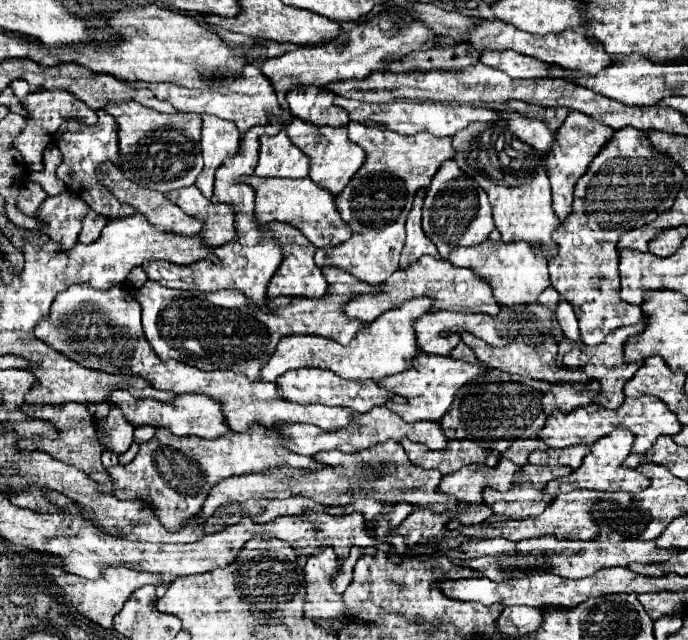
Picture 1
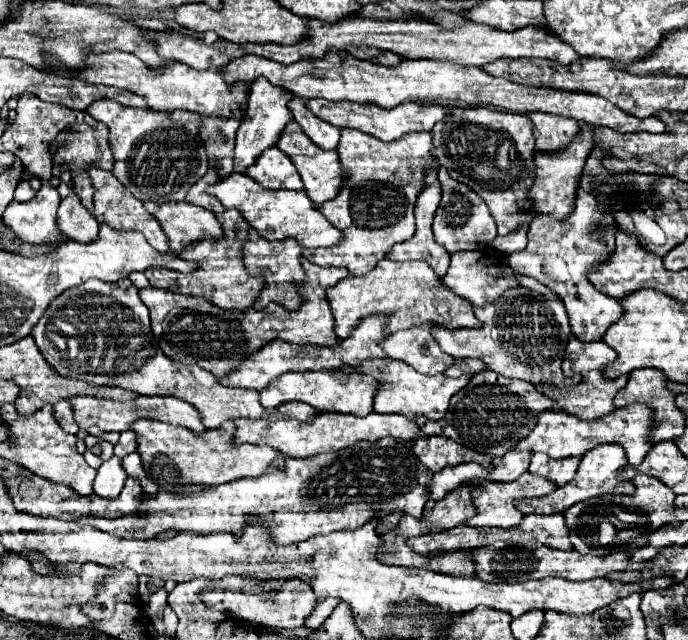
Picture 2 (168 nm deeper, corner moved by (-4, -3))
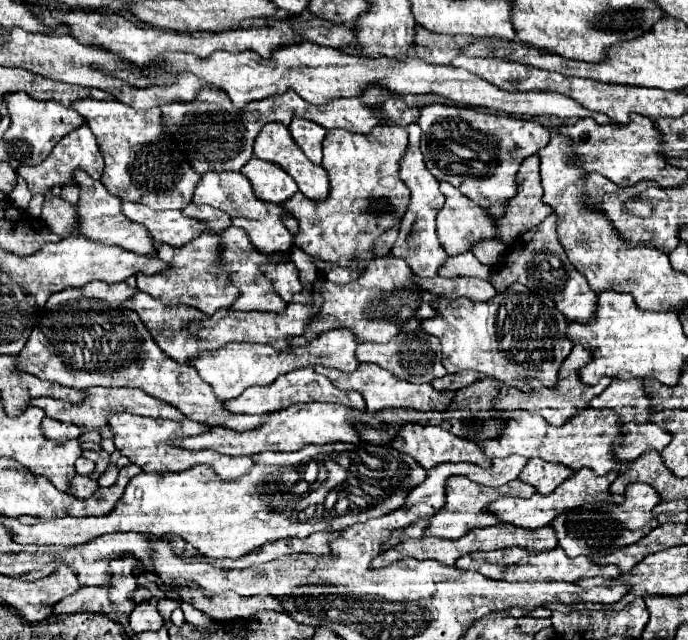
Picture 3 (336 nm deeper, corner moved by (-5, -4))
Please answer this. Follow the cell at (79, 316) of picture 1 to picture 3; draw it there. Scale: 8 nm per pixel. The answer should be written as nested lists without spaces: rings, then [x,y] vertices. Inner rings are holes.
[[[91,281],[85,287],[79,289],[65,289],[49,297],[45,303],[45,309],[41,311],[41,321],[31,331],[27,345],[19,353],[19,371],[37,375],[39,379],[55,381],[59,385],[75,387],[75,389],[87,389],[93,385],[99,387],[137,387],[145,391],[151,397],[157,397],[159,401],[165,401],[173,407],[177,407],[185,417],[205,423],[209,427],[227,427],[235,431],[249,431],[255,429],[265,415],[235,415],[223,409],[221,401],[213,395],[213,389],[197,375],[197,371],[191,365],[181,365],[173,359],[169,359],[159,345],[153,341],[145,325],[139,321],[135,311],[129,311],[117,303],[123,303],[133,297],[137,289],[129,287],[127,283],[103,283],[103,281]]]

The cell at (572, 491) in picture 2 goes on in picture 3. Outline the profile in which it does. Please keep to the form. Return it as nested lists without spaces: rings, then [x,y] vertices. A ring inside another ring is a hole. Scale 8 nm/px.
[[[581,469],[579,473],[573,473],[565,483],[561,483],[551,495],[539,495],[533,493],[529,499],[517,499],[517,497],[499,497],[497,501],[487,505],[489,513],[495,513],[495,517],[499,517],[501,523],[511,523],[523,529],[539,529],[549,525],[557,515],[561,515],[563,511],[581,507],[585,503],[593,503],[593,501],[609,501],[609,503],[621,503],[623,495],[611,495],[609,487],[611,483],[619,477],[617,471],[607,473],[605,477],[597,477],[595,473],[591,473],[591,469]]]

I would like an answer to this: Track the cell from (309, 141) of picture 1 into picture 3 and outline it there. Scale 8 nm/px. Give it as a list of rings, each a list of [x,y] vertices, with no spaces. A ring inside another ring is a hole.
[[[267,123],[261,131],[259,137],[255,139],[255,147],[253,147],[253,155],[263,159],[263,161],[271,161],[279,167],[283,167],[283,171],[287,171],[293,181],[299,185],[299,191],[309,197],[309,199],[325,199],[329,195],[329,179],[327,173],[321,165],[313,165],[303,151],[297,147],[297,143],[293,141],[293,137],[289,135],[289,129],[283,123]]]

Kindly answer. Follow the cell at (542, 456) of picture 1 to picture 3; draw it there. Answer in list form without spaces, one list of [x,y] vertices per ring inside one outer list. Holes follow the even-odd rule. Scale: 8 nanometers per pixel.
[[[529,459],[529,463],[523,467],[519,479],[523,483],[535,487],[537,493],[547,495],[555,487],[559,487],[569,475],[571,475],[571,469],[565,469],[559,463],[547,463],[543,459]]]

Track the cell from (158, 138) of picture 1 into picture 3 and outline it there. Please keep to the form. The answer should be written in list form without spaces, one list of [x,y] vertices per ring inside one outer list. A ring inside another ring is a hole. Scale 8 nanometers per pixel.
[[[97,99],[75,101],[71,107],[85,119],[97,139],[97,145],[105,157],[105,169],[99,181],[111,195],[121,201],[143,203],[155,211],[181,211],[191,203],[193,189],[201,175],[193,171],[185,155],[179,153],[175,143],[165,135],[159,107],[137,111],[119,101]]]

